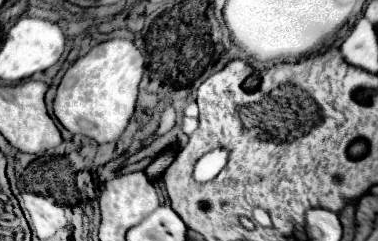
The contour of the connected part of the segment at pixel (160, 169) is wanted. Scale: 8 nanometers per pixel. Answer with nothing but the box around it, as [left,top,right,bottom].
[145,147,177,179]

